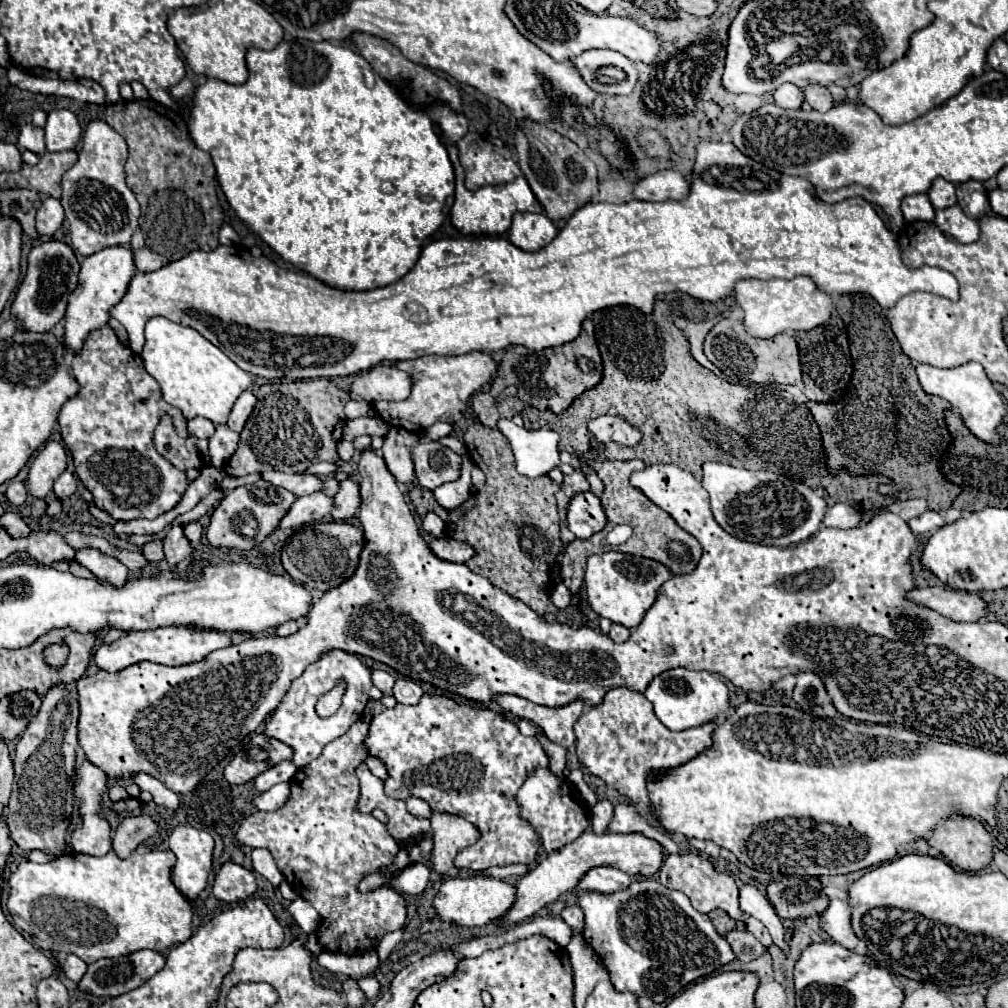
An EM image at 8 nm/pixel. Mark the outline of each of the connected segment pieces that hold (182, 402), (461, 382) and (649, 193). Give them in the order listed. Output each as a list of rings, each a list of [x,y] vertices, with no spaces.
[[[162,316],[152,318],[146,324],[146,344],[140,358],[144,360],[146,372],[156,378],[164,400],[180,408],[186,420],[202,416],[212,420],[216,426],[226,424],[236,398],[252,384],[248,372],[238,368],[200,332]]]
[[[470,352],[464,356],[424,356],[416,360],[400,360],[392,366],[410,374],[412,392],[402,402],[380,400],[374,404],[374,410],[384,422],[410,432],[422,432],[438,420],[450,424],[458,422],[468,406],[470,396],[490,384],[498,372],[498,362],[484,352]]]
[[[674,168],[656,172],[636,184],[634,196],[638,200],[664,202],[664,200],[682,200],[690,192],[690,182]]]

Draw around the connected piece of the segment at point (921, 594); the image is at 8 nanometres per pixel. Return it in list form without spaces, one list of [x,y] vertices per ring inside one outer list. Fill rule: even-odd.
[[[944,586],[914,588],[906,594],[906,598],[914,604],[936,610],[952,622],[976,622],[986,614],[986,604],[976,594],[958,592]]]

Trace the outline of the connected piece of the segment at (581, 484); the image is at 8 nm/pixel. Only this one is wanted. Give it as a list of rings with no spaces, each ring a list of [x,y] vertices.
[[[576,470],[576,472],[568,474],[568,476],[564,476],[564,492],[566,492],[568,498],[572,498],[574,494],[584,492],[588,488],[590,488],[590,484],[588,484],[588,480],[586,480],[586,476],[582,472]]]

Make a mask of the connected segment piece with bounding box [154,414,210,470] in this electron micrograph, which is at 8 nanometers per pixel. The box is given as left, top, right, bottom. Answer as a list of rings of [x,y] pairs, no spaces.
[[[170,414],[154,430],[154,444],[160,456],[164,456],[178,470],[202,470],[210,466],[208,440],[200,438],[180,438],[170,422]]]

